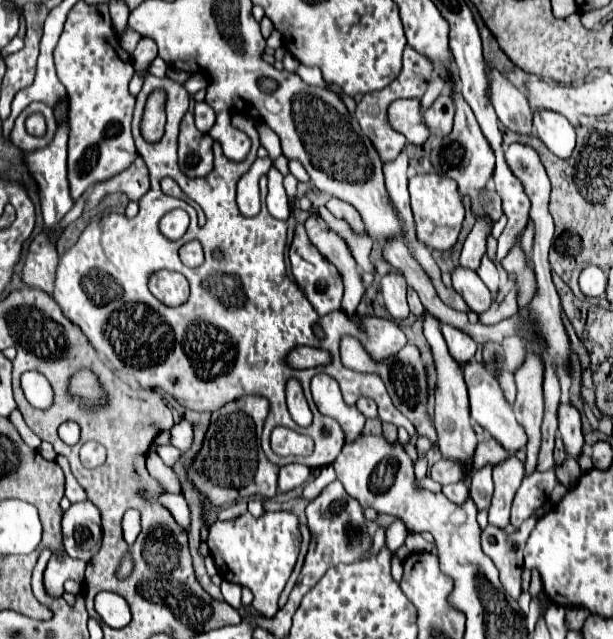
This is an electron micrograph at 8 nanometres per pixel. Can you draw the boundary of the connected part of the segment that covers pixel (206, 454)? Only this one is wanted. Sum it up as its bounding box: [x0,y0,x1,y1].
[189,397,279,505]

